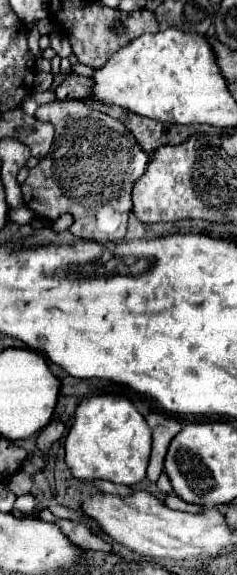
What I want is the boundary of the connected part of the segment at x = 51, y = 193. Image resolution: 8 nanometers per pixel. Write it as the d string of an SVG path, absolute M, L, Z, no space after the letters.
M83 100L41 104L35 118L55 126L55 140L47 156L29 172L21 186L25 206L49 220L57 220L65 212L73 214L75 224L69 230L77 238L95 242L123 240L131 212L131 190L149 162L135 136L123 122L89 108Z

